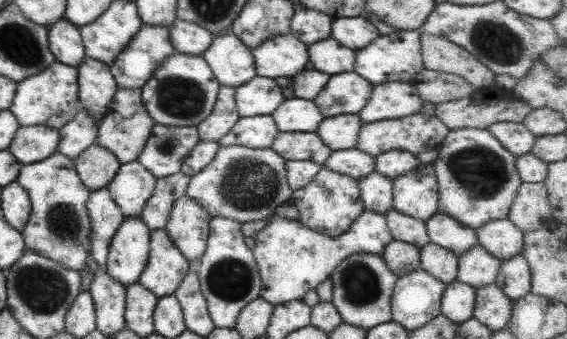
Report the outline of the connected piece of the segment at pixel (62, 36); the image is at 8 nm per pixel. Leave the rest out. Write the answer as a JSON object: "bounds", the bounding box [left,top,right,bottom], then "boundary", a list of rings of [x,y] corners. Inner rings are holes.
{"bounds":[47,18,86,68],"boundary":[[[61,18],[47,27],[48,48],[54,61],[76,68],[86,56],[79,28]]]}

